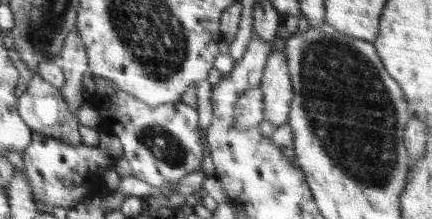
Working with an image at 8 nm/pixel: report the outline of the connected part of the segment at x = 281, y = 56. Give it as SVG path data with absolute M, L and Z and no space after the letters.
M279 45L267 57L259 88L265 107L264 119L273 126L282 125L289 117L293 87L287 55Z

